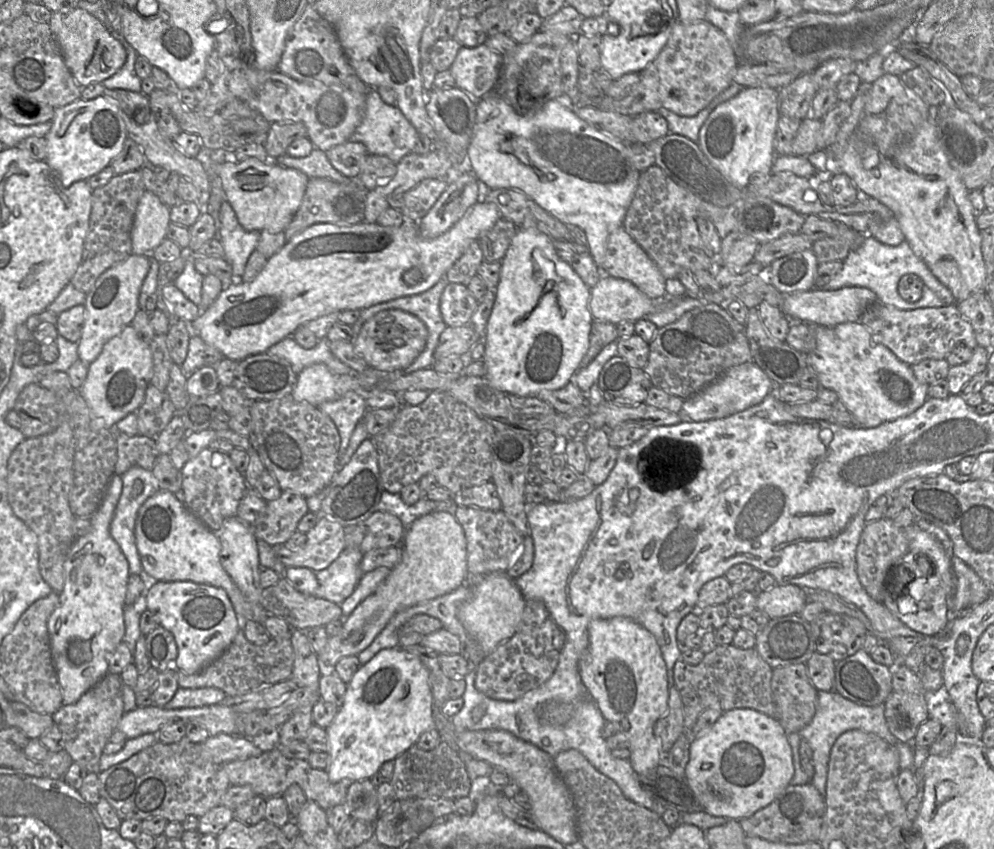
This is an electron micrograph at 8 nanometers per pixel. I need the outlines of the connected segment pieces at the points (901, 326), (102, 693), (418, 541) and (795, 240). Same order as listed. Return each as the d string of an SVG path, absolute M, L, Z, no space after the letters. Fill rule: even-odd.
M877 301L866 309L859 321L867 327L876 343L886 346L899 360L910 366L925 359L944 359L958 345L965 345L972 349L978 346L972 325L962 315L956 304L902 310Z
M108 672L96 685L85 692L74 704L63 704L52 716L62 735L62 748L72 760L88 773L99 774L99 762L105 744L122 716L124 700L120 676Z
M434 511L417 518L407 527L400 547L402 555L399 563L391 569L387 578L371 595L364 599L349 616L344 617L341 632L334 637L329 637L325 648L318 655L321 675L334 671L334 665L341 658L357 656L366 649L398 612L443 596L464 582L467 583L465 581L467 577L467 541L463 527L453 514Z
M800 233L784 235L773 241L760 244L754 255L754 262L768 268L775 260L789 254L812 249L813 242Z

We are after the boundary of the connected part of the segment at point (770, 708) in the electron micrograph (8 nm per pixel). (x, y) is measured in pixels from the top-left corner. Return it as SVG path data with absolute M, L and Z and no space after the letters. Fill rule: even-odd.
M732 644L717 645L697 665L678 659L673 668L673 676L683 704L685 730L691 731L700 714L708 708L721 711L750 708L778 719L771 690L772 672L773 668L755 648L741 649Z

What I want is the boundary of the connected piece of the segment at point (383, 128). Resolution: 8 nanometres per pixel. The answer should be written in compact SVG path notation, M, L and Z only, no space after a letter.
M372 89L366 96L364 118L349 140L363 143L370 155L387 156L397 164L403 157L413 152L418 132L396 105L386 104L377 90Z

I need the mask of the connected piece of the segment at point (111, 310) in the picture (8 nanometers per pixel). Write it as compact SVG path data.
M130 254L98 277L84 302L84 324L78 343L78 357L91 364L101 353L104 345L122 330L130 326L139 308L142 284L149 272L150 260L146 255Z

